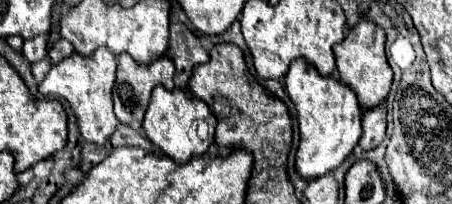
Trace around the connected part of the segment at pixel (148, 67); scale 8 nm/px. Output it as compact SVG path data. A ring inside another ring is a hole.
M120 54L118 56L118 72L116 72L116 84L112 90L112 98L114 98L114 114L122 124L128 126L138 126L144 118L144 112L148 108L150 102L150 92L156 84L162 84L164 88L172 90L174 88L174 62L168 60L168 56L160 56L158 60L152 60L150 64L138 64L132 60L130 54Z

